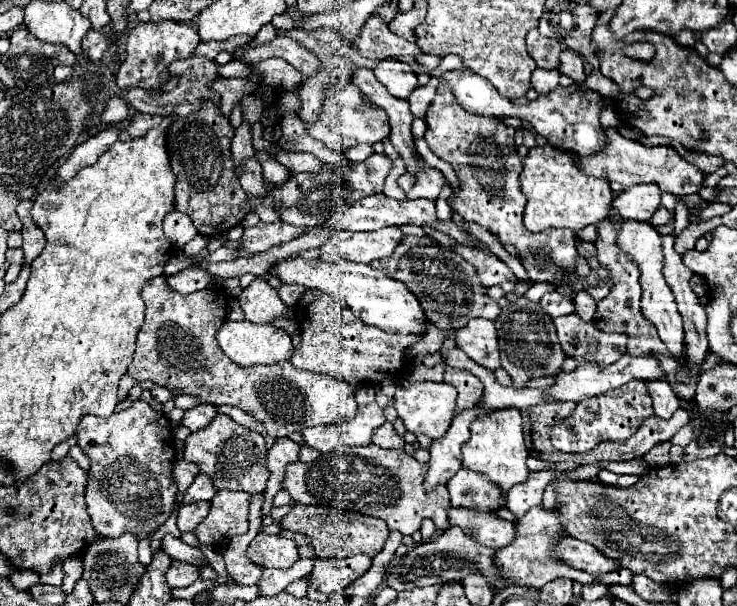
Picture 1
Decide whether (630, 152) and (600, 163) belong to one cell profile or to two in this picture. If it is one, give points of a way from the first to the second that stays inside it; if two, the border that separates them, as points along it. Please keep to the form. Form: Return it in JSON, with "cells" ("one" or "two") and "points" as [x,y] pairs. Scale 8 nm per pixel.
{"cells":"one","points":[[621,166]]}

